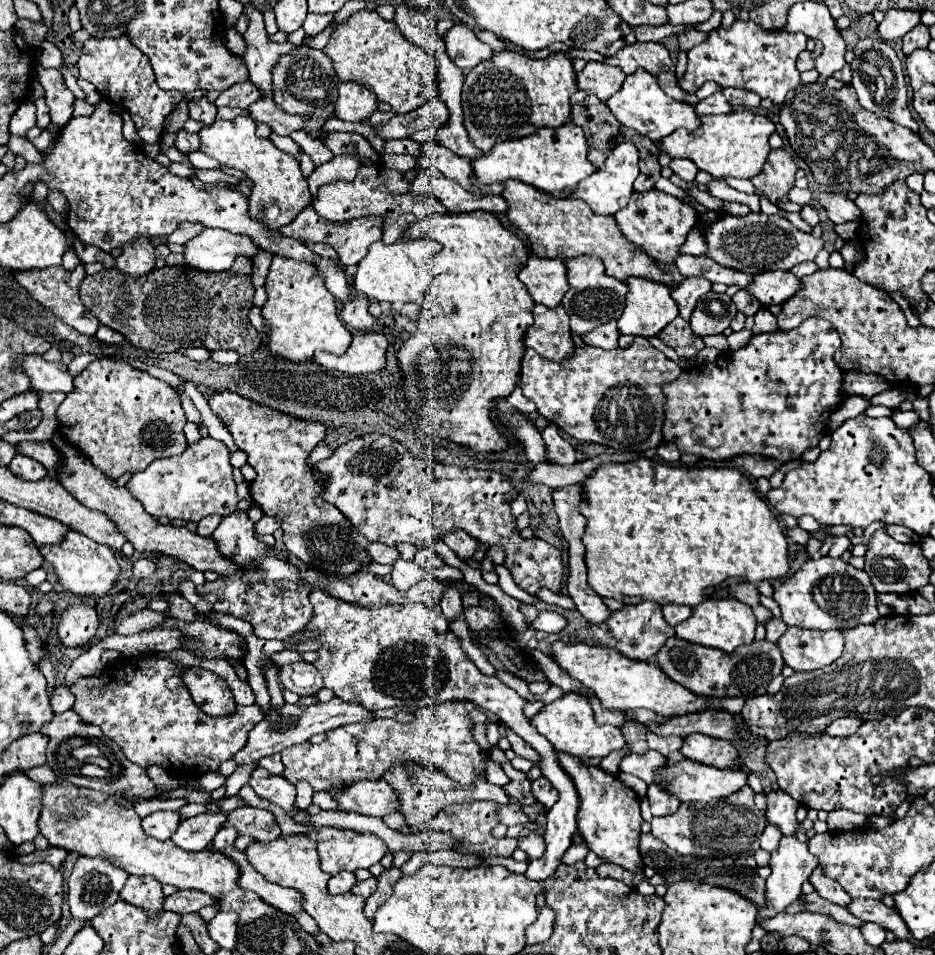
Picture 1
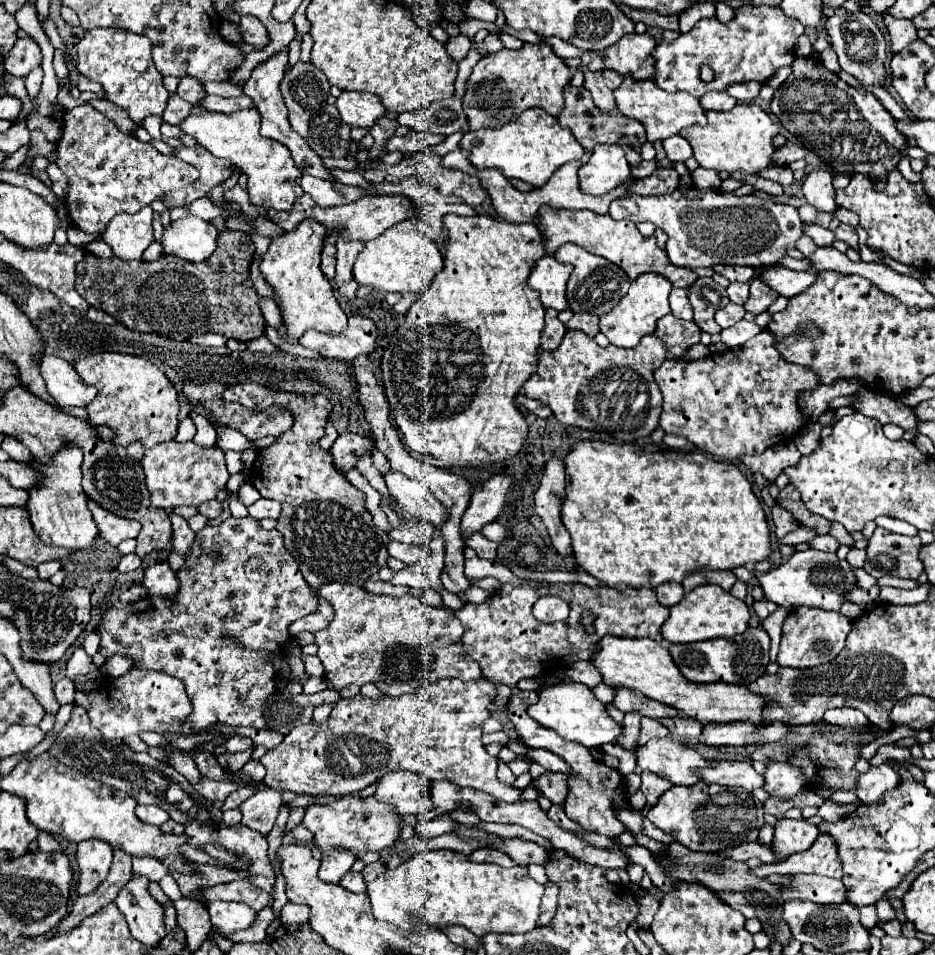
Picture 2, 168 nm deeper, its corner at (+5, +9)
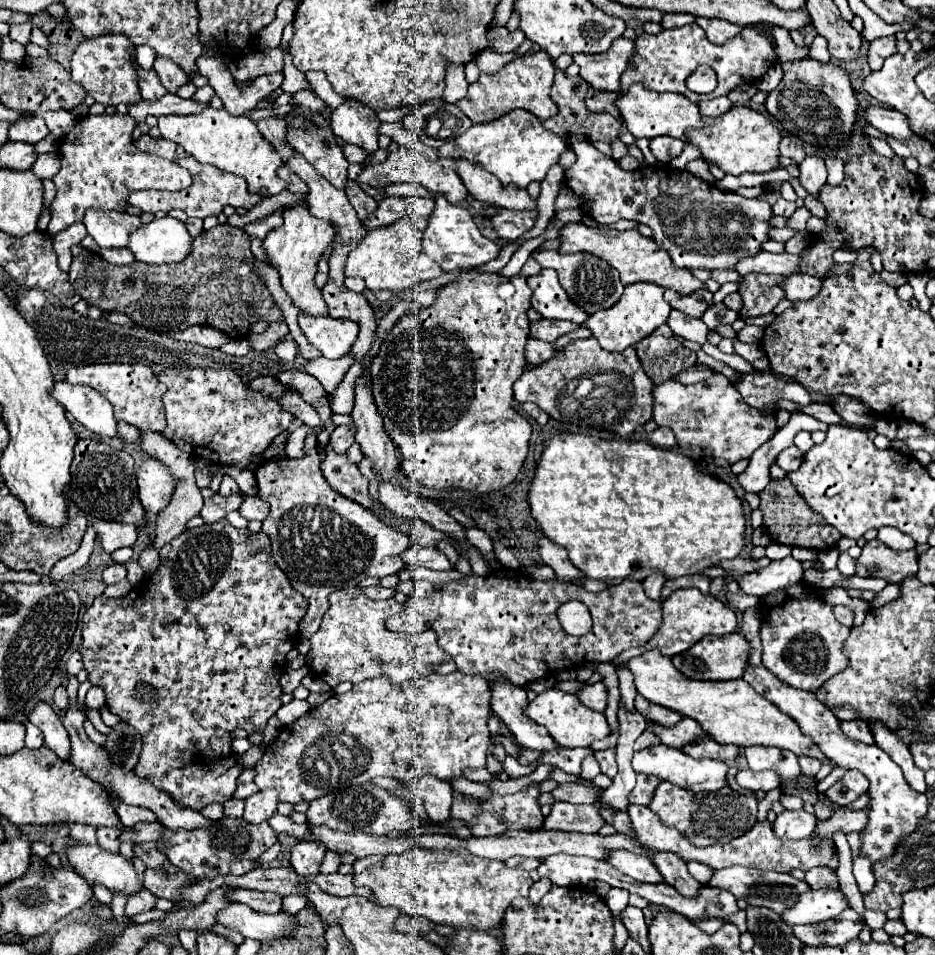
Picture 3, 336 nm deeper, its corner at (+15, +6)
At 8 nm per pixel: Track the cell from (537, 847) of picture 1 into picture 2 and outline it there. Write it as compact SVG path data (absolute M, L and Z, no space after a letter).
M480 677L476 681L440 679L436 683L424 683L414 693L406 693L400 697L382 695L378 699L370 699L358 693L352 699L340 699L338 703L334 703L334 709L326 721L310 721L302 727L294 727L278 747L270 749L260 759L266 767L264 783L278 791L292 791L314 797L336 797L362 791L390 771L414 771L424 773L434 781L450 781L460 787L486 791L502 801L520 801L522 791L496 779L498 759L488 755L486 747L482 745L482 723L492 713L490 703L494 697L494 683Z

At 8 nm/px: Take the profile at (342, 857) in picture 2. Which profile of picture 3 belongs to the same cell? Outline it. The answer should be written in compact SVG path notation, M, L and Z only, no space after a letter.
M298 842L292 848L292 868L300 876L316 876L320 872L320 864L324 860L326 846L320 842Z

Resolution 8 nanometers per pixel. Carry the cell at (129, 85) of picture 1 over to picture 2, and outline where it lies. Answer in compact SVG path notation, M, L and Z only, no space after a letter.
M90 29L84 33L76 45L76 65L90 81L102 85L106 99L126 109L134 123L140 123L144 117L162 115L170 93L162 85L162 75L152 61L152 41L144 35L126 31L126 29Z

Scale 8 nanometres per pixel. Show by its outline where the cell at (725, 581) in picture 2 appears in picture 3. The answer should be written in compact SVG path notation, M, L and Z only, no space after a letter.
M694 574L694 576L682 576L678 580L672 580L672 582L666 582L666 586L670 588L698 588L700 592L708 594L710 592L710 578L704 576L704 574Z

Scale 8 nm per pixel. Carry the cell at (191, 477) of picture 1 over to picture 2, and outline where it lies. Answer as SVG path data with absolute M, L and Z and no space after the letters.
M168 441L148 449L142 459L142 469L146 473L146 487L150 491L150 503L162 509L174 509L180 505L202 505L216 497L218 489L226 487L230 473L226 471L224 453L218 447L198 447L192 441L178 443Z

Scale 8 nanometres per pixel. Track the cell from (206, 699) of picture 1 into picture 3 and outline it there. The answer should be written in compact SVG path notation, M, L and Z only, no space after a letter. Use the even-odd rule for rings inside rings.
M220 520L216 524L202 524L200 528L192 528L192 530L184 530L180 536L176 536L174 540L170 540L162 550L160 550L160 566L158 572L144 578L142 582L138 582L124 598L106 598L106 596L98 596L94 600L94 604L86 610L82 622L82 660L84 660L84 670L88 672L88 680L94 686L102 686L106 690L106 704L108 710L118 714L124 722L128 722L130 726L134 726L140 736L142 736L142 752L140 752L140 760L136 764L136 774L140 778L148 778L156 788L166 790L176 802L180 802L182 806L190 806L196 810L202 810L204 806L212 804L212 802L220 802L224 804L226 800L232 798L234 790L236 790L236 780L242 772L242 766L238 762L238 756L232 754L230 750L230 738L228 734L234 728L244 728L246 732L264 732L266 722L270 720L270 716L276 714L276 710L282 706L280 702L280 676L286 670L286 654L298 644L300 636L298 636L298 622L302 620L302 616L308 610L308 602L302 594L298 594L296 590L292 590L292 584L288 582L288 578L284 578L284 572L276 566L276 562L272 562L270 556L270 538L264 532L248 532L246 530L238 530L234 528L228 520ZM138 682L148 682L152 686L156 686L156 700L152 704L144 704L142 700L136 698L134 694L134 686Z

